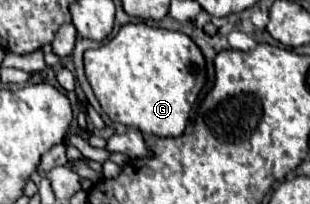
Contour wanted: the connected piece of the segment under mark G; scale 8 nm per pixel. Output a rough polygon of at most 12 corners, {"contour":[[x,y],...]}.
{"contour":[[127,23],[85,51],[111,121],[185,131],[205,83],[185,33]]}

